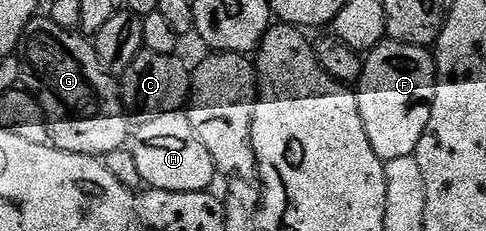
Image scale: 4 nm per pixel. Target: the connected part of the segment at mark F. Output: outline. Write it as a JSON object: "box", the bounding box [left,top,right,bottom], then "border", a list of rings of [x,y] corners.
{"box":[356,40,435,162],"border":[[[386,40],[365,55],[362,78],[356,83],[360,120],[364,120],[364,132],[368,132],[372,152],[376,152],[376,156],[380,156],[383,162],[400,160],[400,156],[413,154],[414,149],[420,144],[420,136],[424,136],[430,123],[430,103],[434,100],[435,81],[435,55],[421,46],[409,46]]]}

